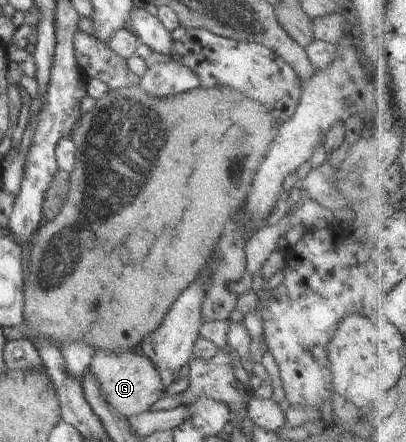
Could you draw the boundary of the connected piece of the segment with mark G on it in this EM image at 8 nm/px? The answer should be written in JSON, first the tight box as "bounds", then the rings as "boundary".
{"bounds":[90,350,164,419],"boundary":[[[98,350],[93,355],[90,371],[96,378],[104,402],[110,410],[128,419],[130,416],[146,413],[160,398],[164,398],[164,384],[154,364],[140,351],[106,352]]]}

